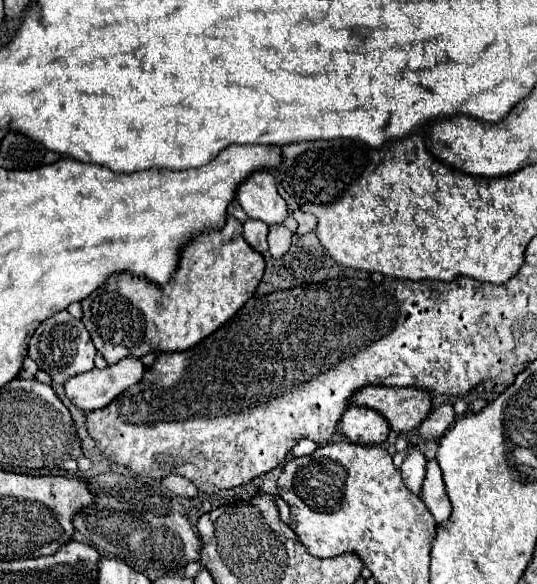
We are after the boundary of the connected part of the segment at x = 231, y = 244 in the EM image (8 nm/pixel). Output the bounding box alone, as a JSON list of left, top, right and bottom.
[82,216,262,364]

